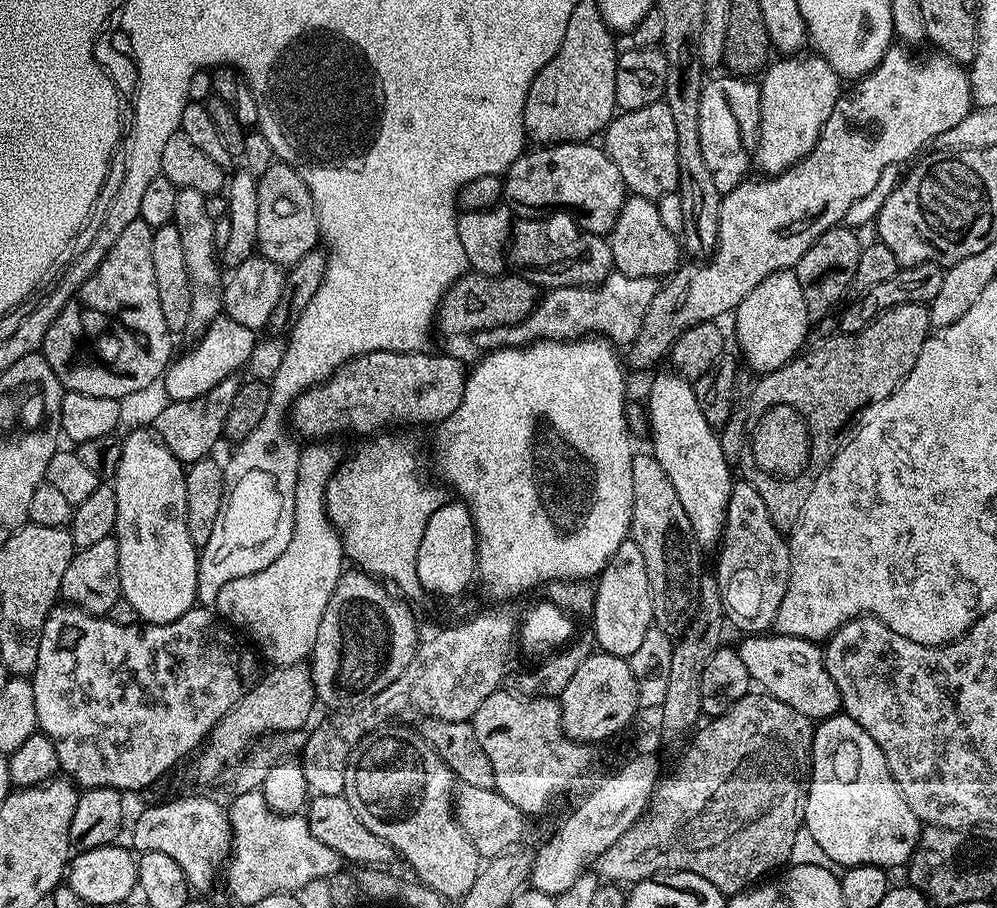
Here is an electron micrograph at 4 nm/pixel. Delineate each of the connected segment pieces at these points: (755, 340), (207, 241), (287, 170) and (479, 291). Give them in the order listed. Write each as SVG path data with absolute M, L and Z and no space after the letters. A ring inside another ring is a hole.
M783 268L781 272L762 278L762 282L758 282L758 286L754 286L754 290L750 290L750 294L746 294L746 298L742 298L740 305L734 309L735 316L739 355L742 360L744 355L745 362L756 374L778 370L801 355L810 321L806 298L802 298L802 286L793 269Z
M179 189L175 199L174 214L171 223L175 224L182 241L182 259L186 262L188 275L188 324L187 335L199 337L221 315L224 300L222 268L218 263L218 238L216 240L217 221L206 214L207 195L194 189Z
M274 162L256 181L258 194L258 226L255 247L259 255L281 269L288 270L318 244L316 220L308 188L287 162Z
M465 274L445 292L438 316L441 321L444 319L445 330L453 332L456 336L462 335L463 332L475 334L485 328L517 324L536 309L538 303L536 292L538 292L537 285L520 274L517 276L505 274L499 278Z

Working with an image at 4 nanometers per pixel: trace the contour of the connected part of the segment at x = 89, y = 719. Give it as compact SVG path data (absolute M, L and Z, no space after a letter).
M71 606L53 608L42 630L38 666L30 679L36 723L57 750L59 771L84 790L114 788L128 793L154 783L183 756L191 757L203 745L204 735L219 725L258 679L257 653L251 647L243 648L231 634L204 606L192 607L169 624L143 626L118 626Z

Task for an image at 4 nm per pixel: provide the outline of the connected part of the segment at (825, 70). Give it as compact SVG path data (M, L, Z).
M809 54L805 60L796 59L800 58L780 58L777 64L775 62L769 63L763 69L758 80L760 108L758 111L758 131L755 133L757 136L756 148L754 144L754 160L755 163L756 160L760 163L760 168L764 171L761 173L764 174L786 172L811 154L826 126L826 118L830 118L830 110L834 110L837 98L842 95L841 77L836 75L836 72L822 57Z

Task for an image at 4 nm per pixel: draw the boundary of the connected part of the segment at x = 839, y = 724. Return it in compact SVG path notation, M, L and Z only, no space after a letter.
M837 714L828 716L825 720L819 721L815 725L812 733L810 779L807 785L808 797L806 798L806 806L804 807L804 827L810 830L810 834L814 834L814 839L818 841L818 846L822 846L822 850L826 850L826 854L830 854L833 865L846 869L869 864L870 866L878 866L885 870L893 870L892 868L900 868L908 859L911 861L915 857L916 846L920 843L922 822L914 814L914 810L910 810L910 802L906 802L906 798L902 794L898 782L890 774L890 766L886 762L886 758L882 754L878 742L874 742L874 738L870 738L870 734L866 734L866 730L862 730L862 726L858 726L858 722L854 722L854 718Z

